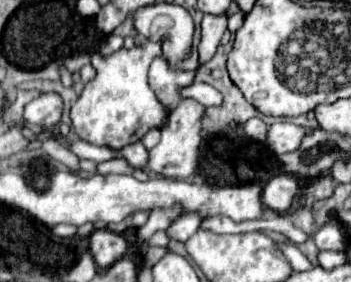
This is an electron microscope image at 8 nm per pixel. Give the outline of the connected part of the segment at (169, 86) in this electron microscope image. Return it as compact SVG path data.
M156 57L150 65L148 77L150 77L150 87L156 93L158 101L166 107L166 111L172 111L180 103L178 87L190 85L194 79L194 72L173 69L166 61Z

